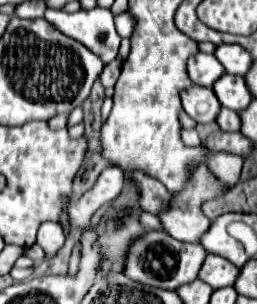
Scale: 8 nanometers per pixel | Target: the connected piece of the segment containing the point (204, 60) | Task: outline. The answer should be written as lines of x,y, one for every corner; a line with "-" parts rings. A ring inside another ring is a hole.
196,53
186,61
186,71
192,83
202,87
212,87
212,83
224,73
224,67
220,67
220,61
214,55

